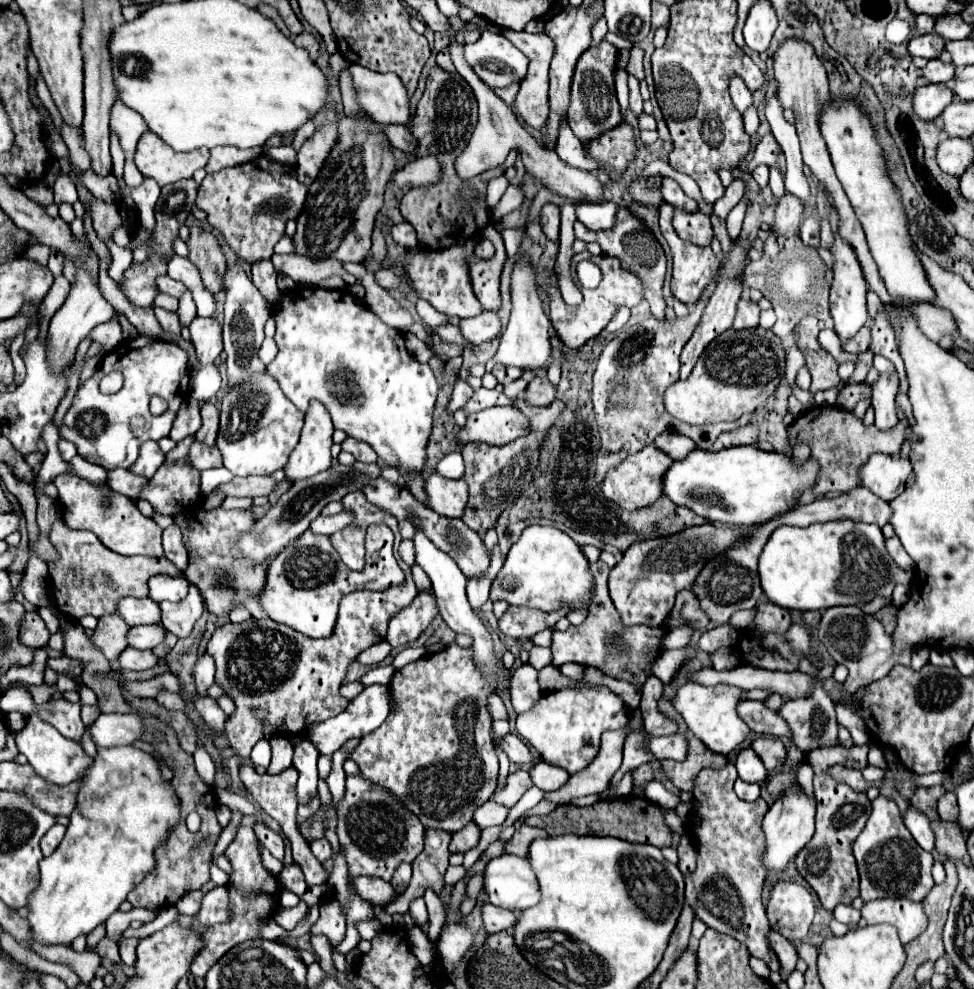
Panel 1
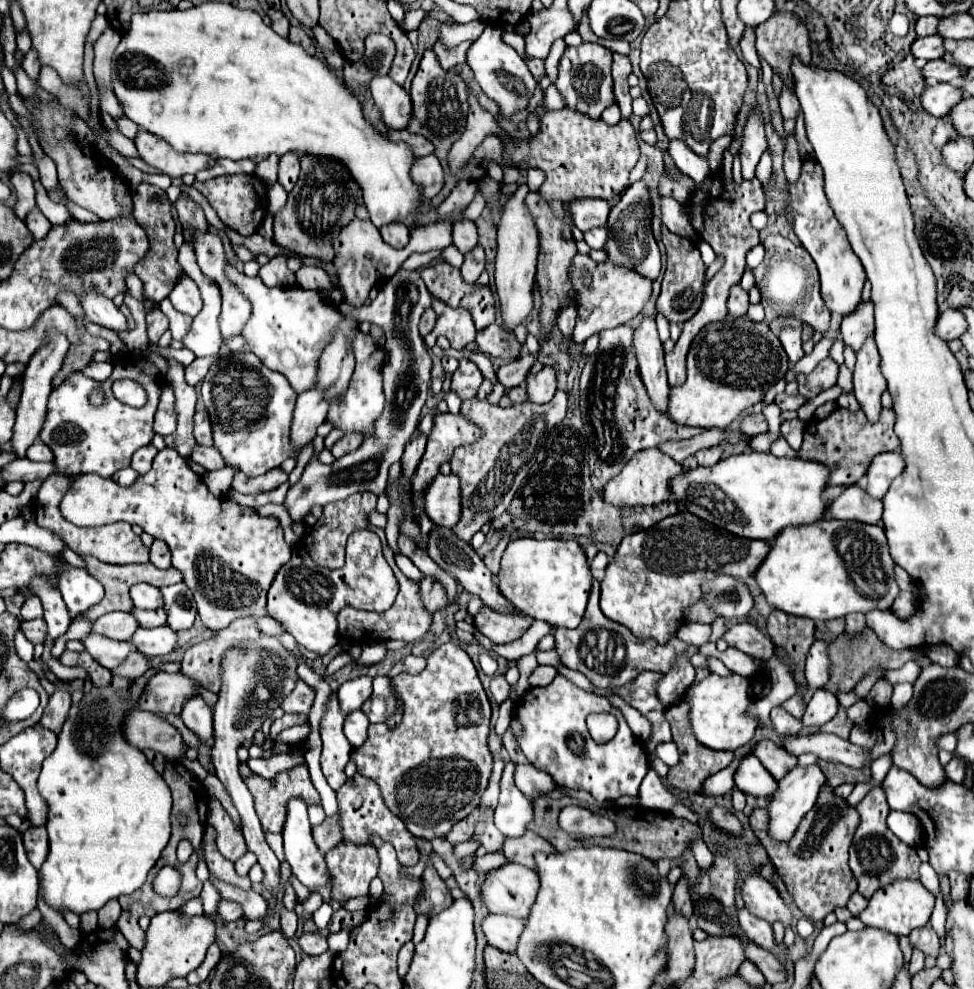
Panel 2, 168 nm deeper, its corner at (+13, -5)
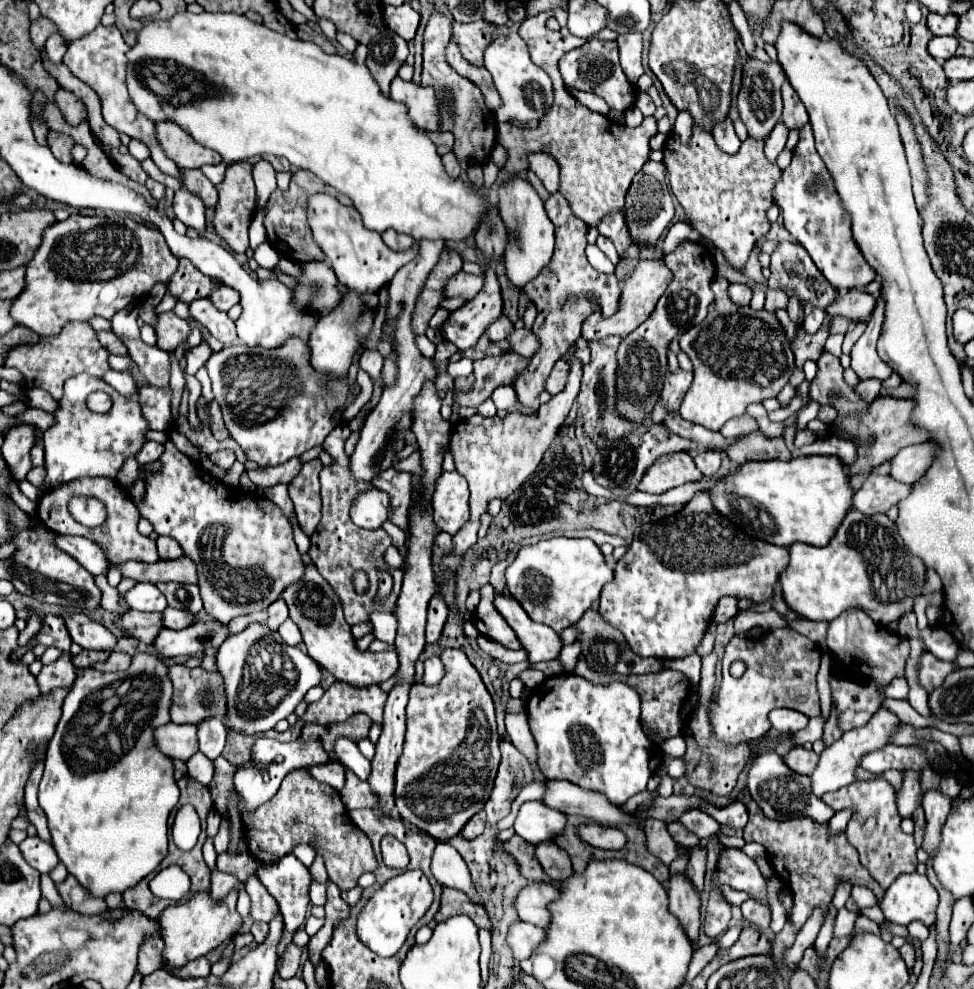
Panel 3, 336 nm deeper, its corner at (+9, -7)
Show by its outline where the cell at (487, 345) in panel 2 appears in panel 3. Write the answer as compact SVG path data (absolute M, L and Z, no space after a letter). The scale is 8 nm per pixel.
M513 329L511 335L507 337L507 341L511 345L511 351L515 351L515 353L519 353L523 357L531 357L539 347L535 335L531 331L527 331L527 329Z

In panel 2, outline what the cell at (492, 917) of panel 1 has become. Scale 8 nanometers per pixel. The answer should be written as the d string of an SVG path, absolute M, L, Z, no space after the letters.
M489 915L483 921L483 931L489 945L505 953L517 951L517 941L525 929L525 921L509 915Z

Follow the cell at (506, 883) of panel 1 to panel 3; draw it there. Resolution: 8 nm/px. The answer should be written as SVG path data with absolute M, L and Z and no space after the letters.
M527 883L519 895L515 897L515 909L521 921L533 923L541 929L549 925L549 911L547 903L559 897L559 889L553 887L551 883Z

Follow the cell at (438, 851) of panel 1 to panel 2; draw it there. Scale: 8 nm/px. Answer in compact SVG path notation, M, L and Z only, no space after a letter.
M433 867L425 869L423 885L427 885L427 889L423 889L423 897L419 897L419 905L415 905L415 911L419 915L433 917L453 905L455 899L451 897L445 881L437 875L437 871Z

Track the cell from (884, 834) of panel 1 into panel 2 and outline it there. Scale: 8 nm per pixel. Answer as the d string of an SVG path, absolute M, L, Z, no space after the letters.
M873 787L865 799L857 805L857 813L859 813L859 825L855 829L855 837L849 849L849 865L851 871L859 883L859 893L863 897L871 897L875 891L879 891L883 885L889 885L891 881L895 881L897 877L905 877L905 879L919 879L919 857L915 853L913 847L905 845L903 841L899 841L891 829L887 827L885 819L889 815L889 805L885 799L885 793L881 787Z

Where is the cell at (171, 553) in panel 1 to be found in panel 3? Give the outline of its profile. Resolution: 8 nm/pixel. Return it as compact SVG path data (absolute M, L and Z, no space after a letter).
M159 537L159 539L157 539L157 551L159 551L159 557L161 557L163 561L183 557L183 551L181 551L179 543L177 543L175 539L171 539L171 537Z

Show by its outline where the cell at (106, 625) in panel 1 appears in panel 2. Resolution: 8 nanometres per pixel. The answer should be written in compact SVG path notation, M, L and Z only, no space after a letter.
M121 611L107 613L93 623L93 631L117 641L131 641L137 627L139 621L133 617L133 613L121 613Z

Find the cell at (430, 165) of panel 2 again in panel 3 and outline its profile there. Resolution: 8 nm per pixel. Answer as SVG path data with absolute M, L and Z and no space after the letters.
M447 153L447 155L443 155L441 159L443 159L443 167L445 167L445 171L447 171L451 177L459 177L459 173L461 173L461 165L459 165L457 157L455 157L453 153Z

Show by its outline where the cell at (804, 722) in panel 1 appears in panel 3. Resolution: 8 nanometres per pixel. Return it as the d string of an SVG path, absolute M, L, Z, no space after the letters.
M773 709L769 715L769 721L771 721L773 731L777 731L781 735L791 735L791 733L803 729L807 725L809 717L799 711L793 711L793 709Z

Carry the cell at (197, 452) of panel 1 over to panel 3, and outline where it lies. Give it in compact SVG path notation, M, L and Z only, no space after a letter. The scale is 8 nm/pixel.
M217 451L217 453L209 455L209 459L211 459L215 465L219 465L221 469L231 469L231 465L235 463L233 451Z

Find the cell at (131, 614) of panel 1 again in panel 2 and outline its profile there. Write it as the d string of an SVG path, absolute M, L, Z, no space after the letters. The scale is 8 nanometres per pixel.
M133 609L131 613L135 613L135 617L137 617L137 621L141 623L141 627L159 627L159 625L167 625L167 613L165 613L165 609L155 609L155 611Z

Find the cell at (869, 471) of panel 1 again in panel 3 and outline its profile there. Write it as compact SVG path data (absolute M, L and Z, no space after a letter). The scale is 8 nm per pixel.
M931 443L905 447L889 461L889 475L899 483L915 483L917 479L923 477L931 461L933 461Z

